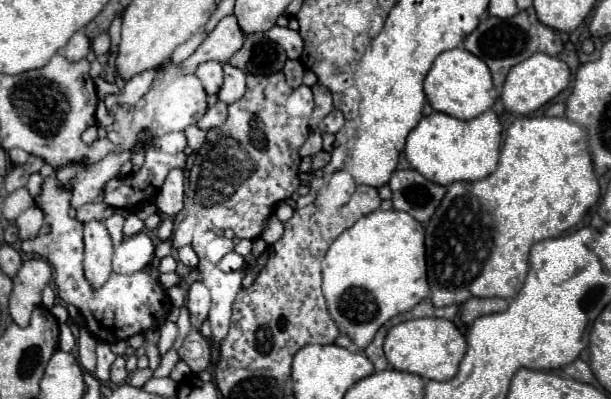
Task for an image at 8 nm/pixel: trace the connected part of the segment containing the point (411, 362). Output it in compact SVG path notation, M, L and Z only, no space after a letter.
M410 319L394 325L384 341L384 353L388 363L406 373L420 375L424 379L434 381L448 381L456 375L458 365L466 353L466 337L464 333L448 319Z

